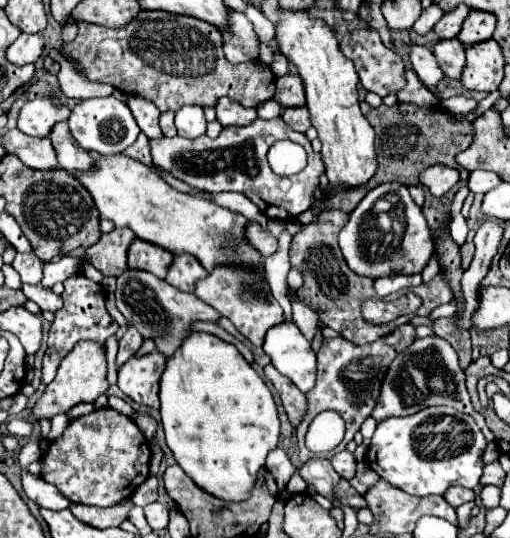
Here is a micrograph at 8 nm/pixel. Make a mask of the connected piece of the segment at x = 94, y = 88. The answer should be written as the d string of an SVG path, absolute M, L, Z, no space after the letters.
M52 49L49 56L60 64L58 83L60 83L60 91L62 91L64 97L84 101L84 99L92 99L92 97L108 97L108 95L112 95L112 91L114 91L112 85L96 83L96 81L86 79L84 75L74 71L74 67L60 55L58 50Z

